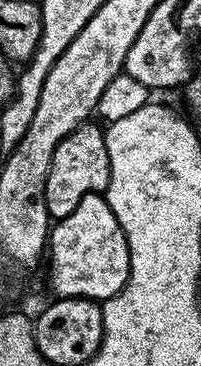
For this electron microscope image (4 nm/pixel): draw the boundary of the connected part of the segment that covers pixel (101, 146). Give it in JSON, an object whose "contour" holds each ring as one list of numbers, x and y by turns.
{"contour":[[86,121,76,127,72,133,55,149,55,157,51,161,51,169,47,177,45,200,50,216,54,220,67,217,83,197,104,192,109,185,109,154,105,144,104,130,96,127,93,121]]}

